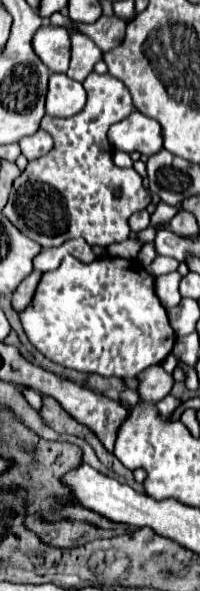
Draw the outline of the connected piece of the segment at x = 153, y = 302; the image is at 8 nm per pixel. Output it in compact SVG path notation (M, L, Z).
M72 256L64 258L58 270L42 276L34 300L28 310L20 312L20 320L30 342L46 358L60 366L100 376L136 378L144 368L164 362L176 340L166 310L154 292L154 276L140 262L116 256L100 256L92 264L82 264Z

